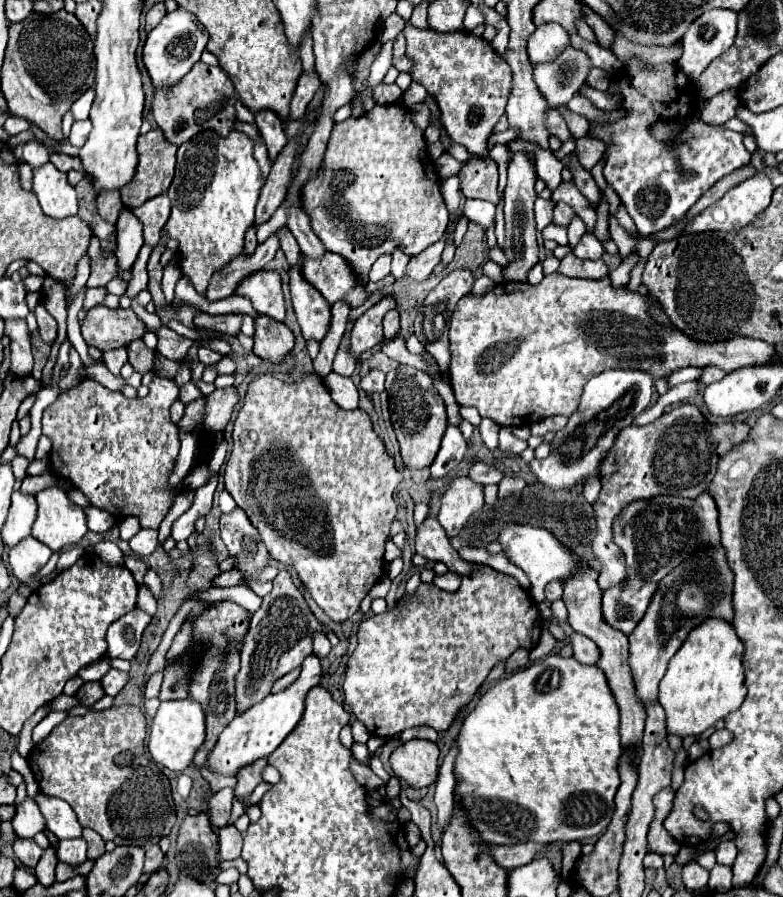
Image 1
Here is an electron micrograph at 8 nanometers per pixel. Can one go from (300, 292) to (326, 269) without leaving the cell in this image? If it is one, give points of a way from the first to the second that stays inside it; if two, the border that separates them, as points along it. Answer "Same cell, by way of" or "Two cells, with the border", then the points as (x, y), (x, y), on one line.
Two cells, with the border (302, 261), (300, 267), (301, 276), (311, 286), (314, 286), (321, 293), (321, 296), (325, 298), (325, 300), (331, 305)

